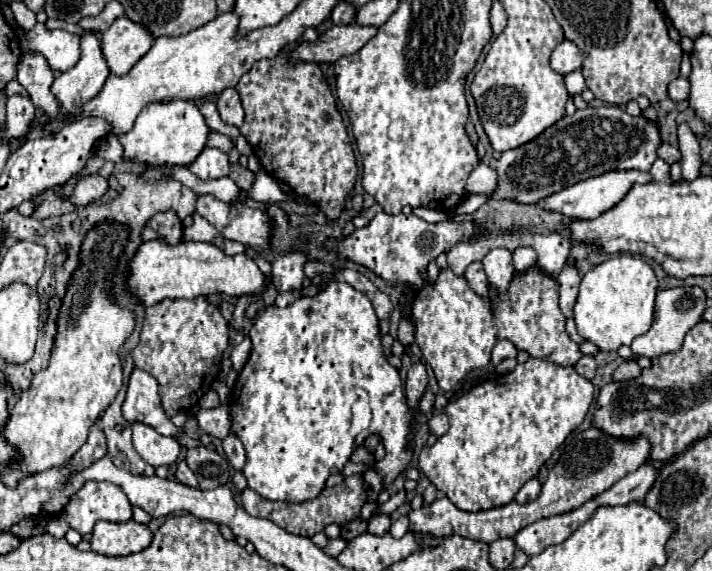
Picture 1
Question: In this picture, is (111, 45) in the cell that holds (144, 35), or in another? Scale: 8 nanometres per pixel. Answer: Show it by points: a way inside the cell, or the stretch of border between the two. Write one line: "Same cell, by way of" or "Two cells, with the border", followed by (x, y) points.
Same cell, by way of (127, 38)

